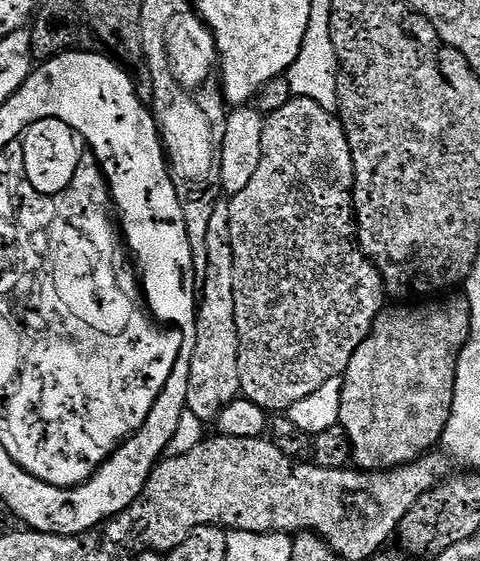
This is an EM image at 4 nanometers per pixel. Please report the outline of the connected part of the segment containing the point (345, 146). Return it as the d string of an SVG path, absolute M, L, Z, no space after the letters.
M302 96L287 102L280 110L268 113L263 126L263 158L259 158L259 170L255 170L251 182L244 190L228 201L231 214L231 250L235 266L235 326L239 330L239 378L241 396L255 402L266 414L285 414L295 402L307 398L307 394L319 390L323 382L331 382L336 376L344 377L347 366L367 338L375 318L387 304L385 281L379 270L370 262L355 243L355 213L353 210L353 159L351 146L340 119L334 113L323 110L319 102L311 102Z

